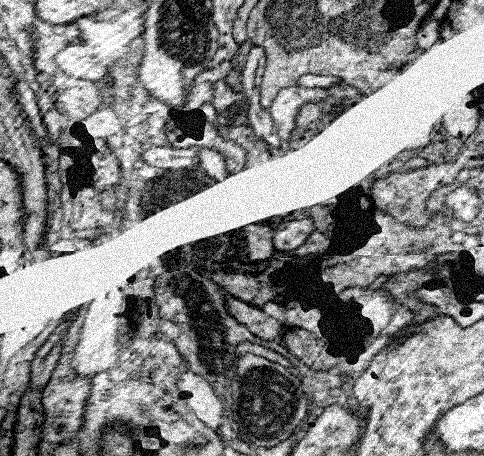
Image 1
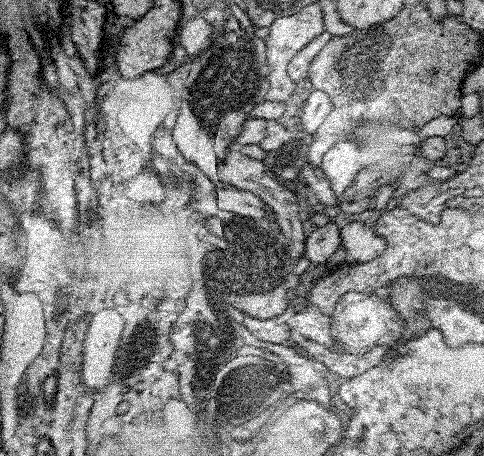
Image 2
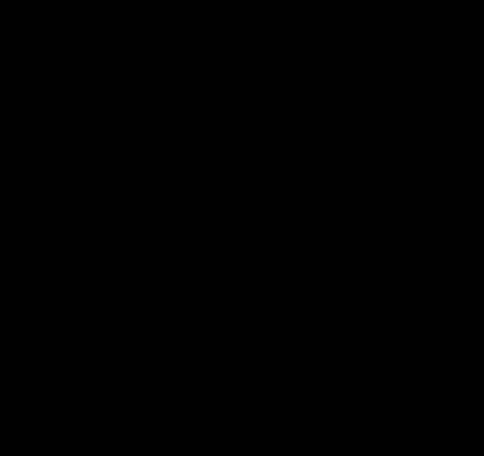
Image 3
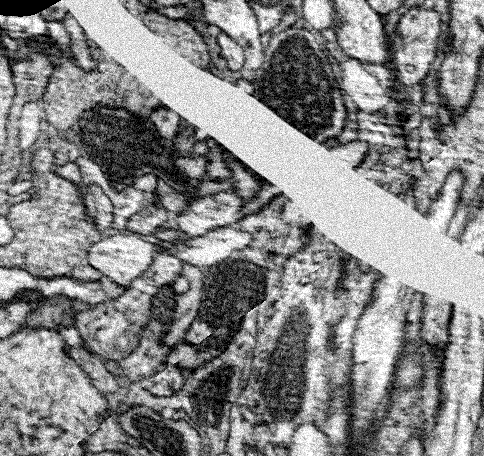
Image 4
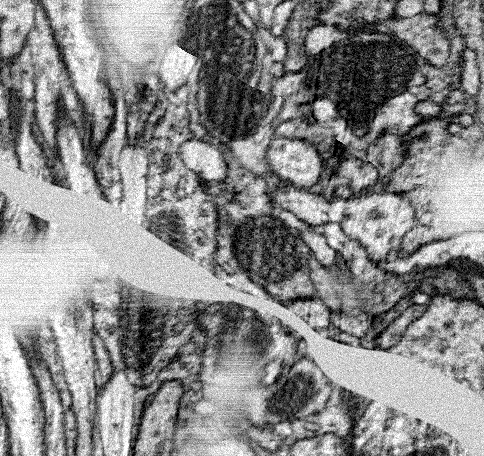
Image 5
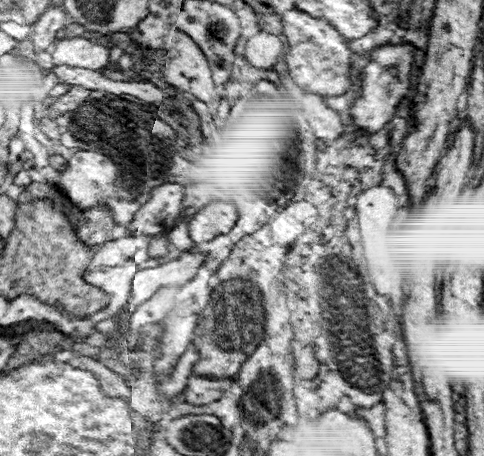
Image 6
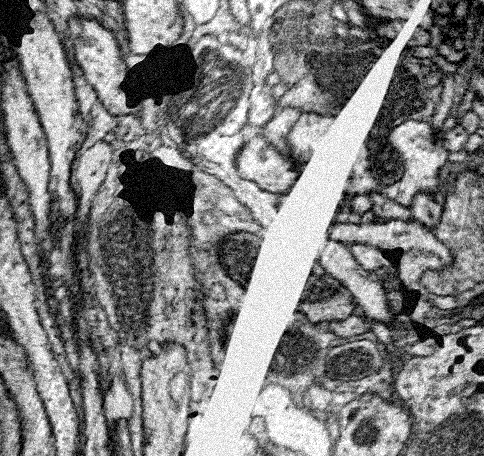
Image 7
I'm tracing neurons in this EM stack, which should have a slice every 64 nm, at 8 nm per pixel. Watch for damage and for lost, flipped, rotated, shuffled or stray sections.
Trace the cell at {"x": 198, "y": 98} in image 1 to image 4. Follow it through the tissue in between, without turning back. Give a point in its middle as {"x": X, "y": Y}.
{"x": 215, "y": 172}

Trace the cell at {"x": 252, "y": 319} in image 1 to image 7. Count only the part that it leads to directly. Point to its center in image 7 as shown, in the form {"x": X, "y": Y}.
{"x": 354, "y": 327}

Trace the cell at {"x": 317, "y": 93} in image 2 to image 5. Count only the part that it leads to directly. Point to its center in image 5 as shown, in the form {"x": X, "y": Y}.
{"x": 322, "y": 37}

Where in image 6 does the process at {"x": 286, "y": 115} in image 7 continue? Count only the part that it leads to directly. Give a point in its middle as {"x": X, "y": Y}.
{"x": 196, "y": 197}

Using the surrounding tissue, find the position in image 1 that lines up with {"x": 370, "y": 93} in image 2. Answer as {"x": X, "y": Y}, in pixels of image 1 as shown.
{"x": 304, "y": 39}

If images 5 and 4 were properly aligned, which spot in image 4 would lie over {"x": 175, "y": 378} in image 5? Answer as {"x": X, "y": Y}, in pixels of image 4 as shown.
{"x": 246, "y": 432}

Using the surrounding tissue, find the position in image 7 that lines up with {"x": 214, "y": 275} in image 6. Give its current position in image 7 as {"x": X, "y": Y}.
{"x": 255, "y": 219}

